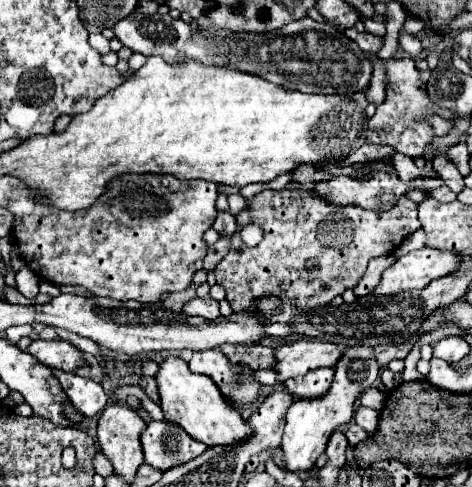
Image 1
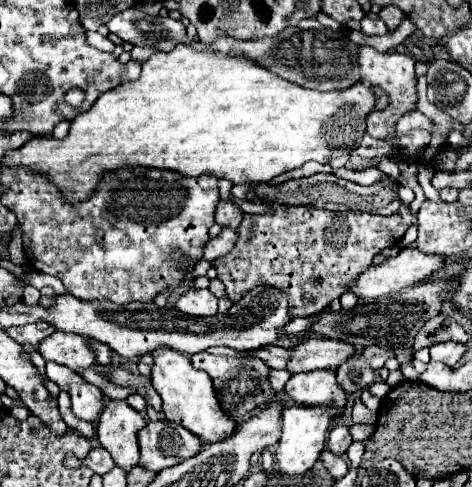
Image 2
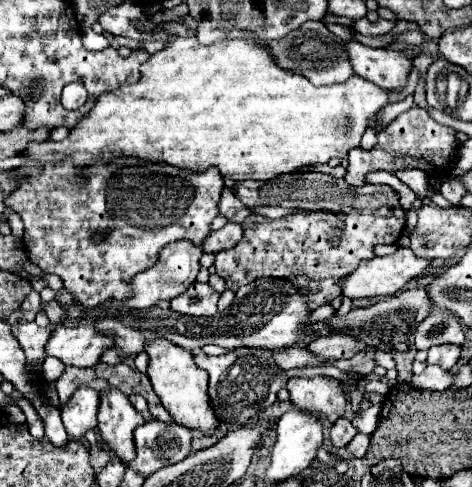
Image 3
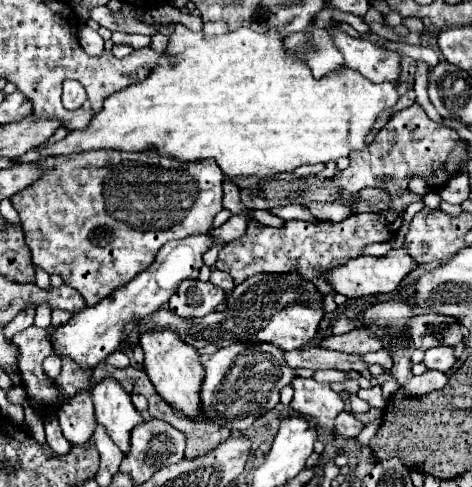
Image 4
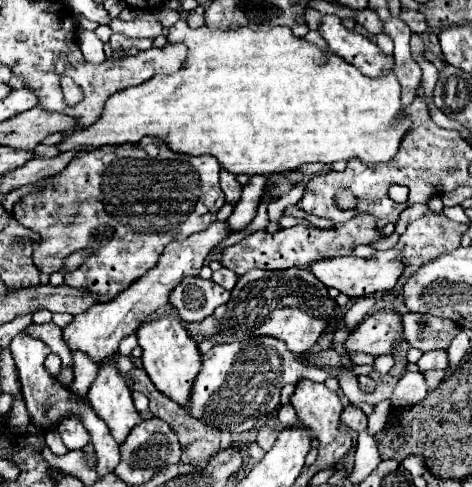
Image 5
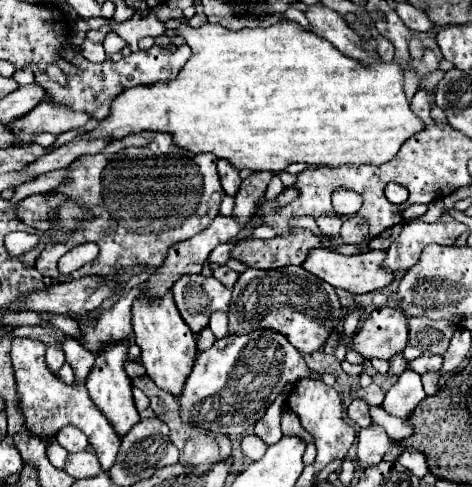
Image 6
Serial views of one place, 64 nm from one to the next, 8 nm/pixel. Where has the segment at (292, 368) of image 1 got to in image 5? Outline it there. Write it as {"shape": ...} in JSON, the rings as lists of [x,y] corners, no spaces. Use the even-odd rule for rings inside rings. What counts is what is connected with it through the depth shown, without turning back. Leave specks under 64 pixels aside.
{"shape":[[[378,310],[366,316],[344,340],[348,352],[366,352],[372,356],[382,356],[392,352],[396,340],[402,338],[402,318],[392,310]]]}

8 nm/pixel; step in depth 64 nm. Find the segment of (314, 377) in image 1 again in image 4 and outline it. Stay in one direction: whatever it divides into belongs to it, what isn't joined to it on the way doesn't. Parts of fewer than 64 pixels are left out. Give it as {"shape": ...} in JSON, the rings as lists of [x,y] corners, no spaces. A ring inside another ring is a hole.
{"shape":[[[296,378],[290,386],[294,388],[294,398],[290,402],[292,410],[316,422],[324,432],[332,432],[336,416],[344,410],[342,396],[336,394],[330,384],[316,382],[314,378]]]}

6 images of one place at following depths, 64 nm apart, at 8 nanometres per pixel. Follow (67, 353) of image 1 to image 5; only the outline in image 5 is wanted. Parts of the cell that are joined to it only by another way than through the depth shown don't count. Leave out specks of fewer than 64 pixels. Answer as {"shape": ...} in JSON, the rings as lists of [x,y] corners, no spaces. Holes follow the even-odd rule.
{"shape":[[[214,222],[208,230],[204,230],[200,234],[192,234],[180,242],[170,242],[164,248],[164,252],[160,254],[156,268],[150,268],[148,274],[140,276],[140,280],[132,282],[116,298],[94,304],[92,308],[88,308],[88,312],[74,316],[74,320],[62,330],[62,338],[68,344],[68,348],[88,354],[88,358],[92,358],[92,362],[96,362],[96,364],[100,364],[100,360],[108,360],[108,356],[112,356],[112,352],[118,352],[120,340],[130,336],[132,332],[136,332],[136,328],[138,328],[136,324],[140,320],[144,320],[148,314],[152,314],[158,308],[162,308],[164,304],[168,304],[170,292],[176,288],[176,284],[180,284],[182,278],[200,274],[200,268],[204,266],[204,258],[228,234],[230,232],[224,222]]]}

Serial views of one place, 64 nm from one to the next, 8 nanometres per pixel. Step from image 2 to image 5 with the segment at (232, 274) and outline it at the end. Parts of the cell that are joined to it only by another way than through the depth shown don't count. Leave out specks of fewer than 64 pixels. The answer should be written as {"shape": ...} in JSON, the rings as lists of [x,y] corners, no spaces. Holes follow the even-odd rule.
{"shape":[[[358,214],[352,220],[348,220],[344,224],[336,224],[330,230],[322,230],[322,228],[316,228],[308,222],[302,222],[292,228],[282,228],[274,234],[270,234],[266,230],[258,230],[258,232],[248,234],[238,244],[224,248],[220,264],[224,268],[236,272],[238,278],[254,268],[260,268],[260,270],[286,270],[286,268],[310,270],[310,264],[316,260],[336,258],[336,256],[352,256],[356,246],[372,244],[372,242],[380,240],[382,236],[384,236],[382,230],[376,228],[376,218],[368,216],[368,214]]]}

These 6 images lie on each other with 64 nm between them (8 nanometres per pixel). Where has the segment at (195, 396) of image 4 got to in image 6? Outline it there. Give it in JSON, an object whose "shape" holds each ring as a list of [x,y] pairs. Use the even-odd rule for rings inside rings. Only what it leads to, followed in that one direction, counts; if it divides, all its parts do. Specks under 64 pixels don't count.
{"shape":[[[168,292],[162,300],[146,300],[140,298],[132,306],[132,326],[134,326],[134,340],[142,350],[142,366],[146,374],[166,392],[180,396],[184,388],[184,380],[192,370],[192,362],[196,362],[196,340],[192,330],[184,324],[178,316],[176,304],[172,300],[172,292]]]}

